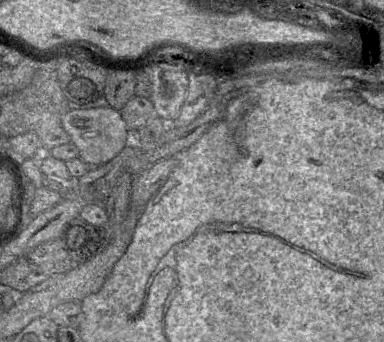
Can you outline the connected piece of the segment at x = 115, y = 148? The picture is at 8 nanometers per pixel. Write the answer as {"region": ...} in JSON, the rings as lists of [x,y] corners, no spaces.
{"region":[[[111,107],[68,111],[62,116],[61,124],[70,137],[70,143],[78,148],[78,158],[91,167],[108,163],[132,142],[132,132],[128,129],[120,111]]]}

